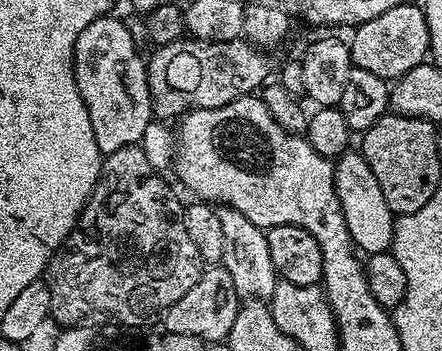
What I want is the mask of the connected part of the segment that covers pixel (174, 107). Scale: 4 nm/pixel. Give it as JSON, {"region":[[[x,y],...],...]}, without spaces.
{"region":[[[182,39],[156,46],[152,51],[154,53],[147,57],[147,72],[153,115],[157,119],[177,119],[190,109],[223,107],[240,97],[256,94],[270,80],[266,54],[245,39]]]}

